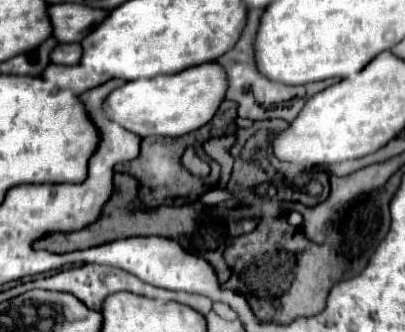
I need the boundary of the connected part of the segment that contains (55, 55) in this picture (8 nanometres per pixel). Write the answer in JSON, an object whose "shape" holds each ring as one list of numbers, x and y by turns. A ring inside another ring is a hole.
{"shape":[[69,43,69,45,57,45,49,53,49,59,51,63,57,63,57,65,77,65,79,55,81,55,79,43]]}

